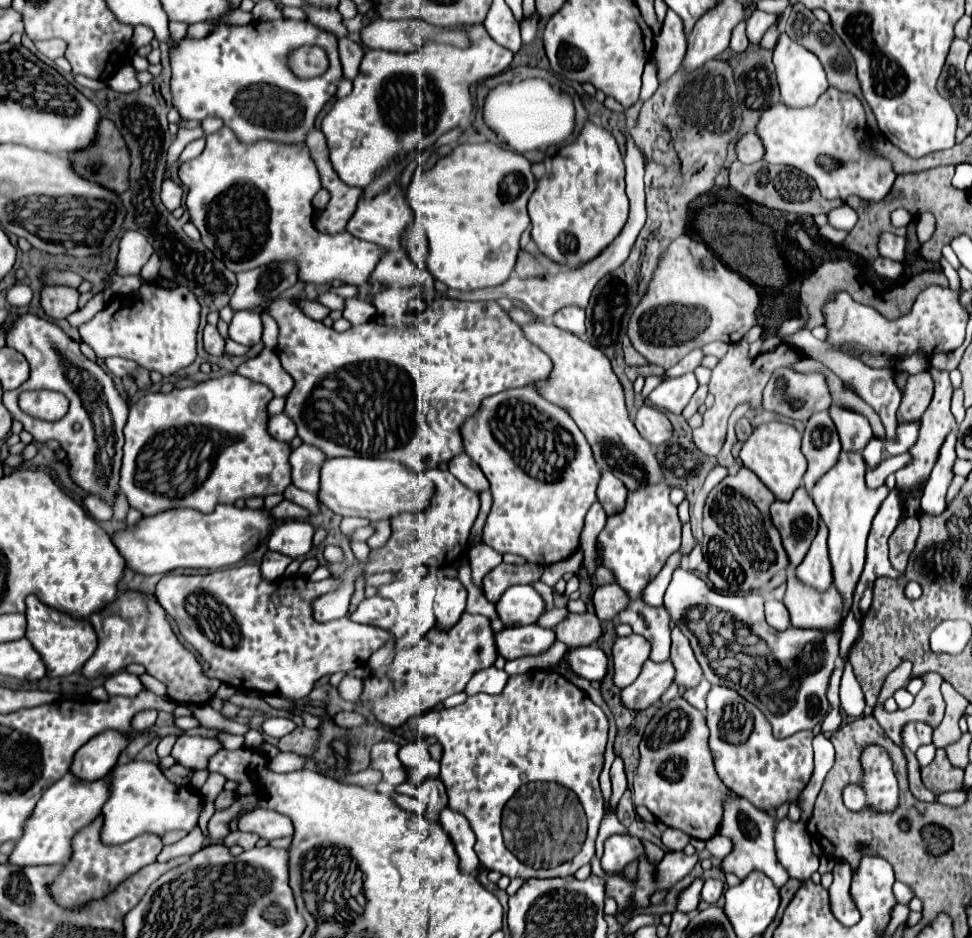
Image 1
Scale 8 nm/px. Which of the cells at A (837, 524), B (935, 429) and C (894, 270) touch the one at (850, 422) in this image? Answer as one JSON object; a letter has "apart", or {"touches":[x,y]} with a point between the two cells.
{"A":{"touches":[851,451]},"B":"apart","C":"apart"}

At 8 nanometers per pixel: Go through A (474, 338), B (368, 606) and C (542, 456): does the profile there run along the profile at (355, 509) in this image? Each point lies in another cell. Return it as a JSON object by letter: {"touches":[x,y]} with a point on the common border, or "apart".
{"A":{"touches":[378,457]},"B":"apart","C":"apart"}

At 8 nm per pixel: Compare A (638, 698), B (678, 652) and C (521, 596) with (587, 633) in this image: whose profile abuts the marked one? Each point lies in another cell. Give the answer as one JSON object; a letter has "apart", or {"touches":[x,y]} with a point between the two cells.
{"A":"apart","B":"apart","C":"apart"}

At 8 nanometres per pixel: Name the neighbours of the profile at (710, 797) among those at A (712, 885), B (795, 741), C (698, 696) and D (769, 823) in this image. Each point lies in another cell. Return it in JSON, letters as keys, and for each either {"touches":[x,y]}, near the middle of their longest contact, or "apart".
{"A":"apart","B":{"touches":[713,759]},"C":{"touches":[692,705]},"D":{"touches":[723,812]}}

